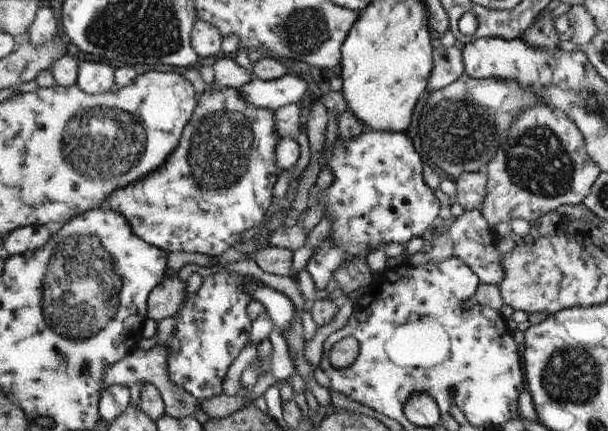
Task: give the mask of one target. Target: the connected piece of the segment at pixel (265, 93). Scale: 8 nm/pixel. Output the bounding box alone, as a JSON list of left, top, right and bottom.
[239,74,308,110]

